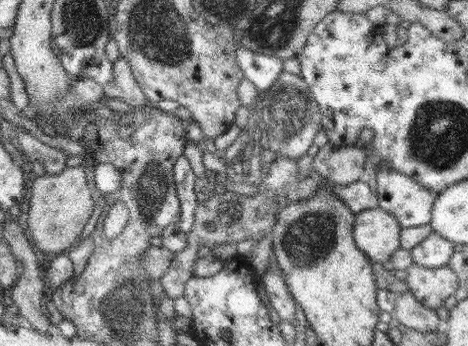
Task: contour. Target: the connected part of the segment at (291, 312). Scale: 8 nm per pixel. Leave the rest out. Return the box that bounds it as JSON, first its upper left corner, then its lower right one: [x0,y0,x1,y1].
[260,269,296,328]

